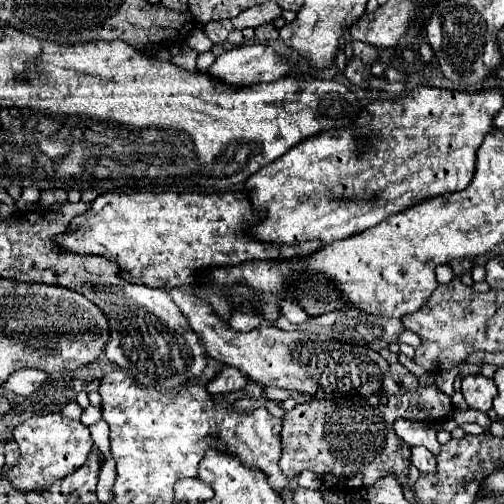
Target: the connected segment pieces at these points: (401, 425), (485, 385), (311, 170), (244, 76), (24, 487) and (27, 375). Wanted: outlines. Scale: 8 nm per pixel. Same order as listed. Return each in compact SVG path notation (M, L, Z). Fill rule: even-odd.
M397 420L395 432L399 438L403 438L409 446L425 446L433 454L439 454L441 444L437 442L435 428L427 426L427 422L411 422L411 420Z
M465 376L461 384L461 392L469 404L469 408L487 412L493 406L493 398L497 394L497 386L491 378L485 376Z
M417 86L405 98L371 102L351 126L325 130L323 134L299 142L299 146L291 148L283 158L263 166L247 180L253 206L261 206L261 210L267 212L267 218L259 226L253 226L251 234L263 242L301 244L307 240L321 240L323 244L329 244L377 226L385 218L399 214L417 202L467 188L475 174L475 152L481 146L485 134L491 130L493 116L501 108L501 90L467 94L427 86ZM359 138L367 138L367 142L371 142L371 146L363 150L363 156L357 154ZM365 196L377 196L377 202L363 202Z
M251 44L223 52L205 72L229 88L239 88L255 82L275 82L285 76L289 68L291 64L279 58L273 48Z
M61 414L33 416L13 430L13 438L19 444L21 456L13 466L13 474L7 474L11 486L19 492L43 492L51 484L63 480L81 468L93 448L89 428L79 420L63 418Z
M17 370L15 374L11 374L11 378L7 378L7 382L3 382L3 388L13 392L13 394L19 394L19 396L29 396L31 392L39 390L47 380L47 374L45 372L39 372L39 370Z

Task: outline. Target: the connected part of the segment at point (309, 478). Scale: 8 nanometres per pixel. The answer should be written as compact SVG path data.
M303 472L303 474L299 474L299 476L297 476L297 484L303 486L303 488L311 488L311 490L319 490L319 488L323 486L321 478L319 478L317 474L313 474L313 472Z

